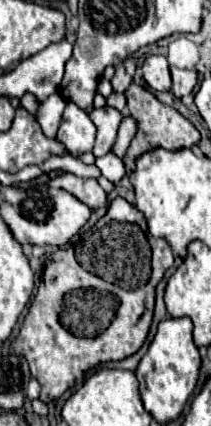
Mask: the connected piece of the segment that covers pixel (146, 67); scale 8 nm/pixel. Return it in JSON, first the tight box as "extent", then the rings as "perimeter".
{"extent":[142,55,172,91],"perimeter":[[[162,55],[146,57],[146,61],[142,63],[142,77],[144,77],[146,85],[154,91],[170,91],[170,87],[172,87],[168,61]]]}

